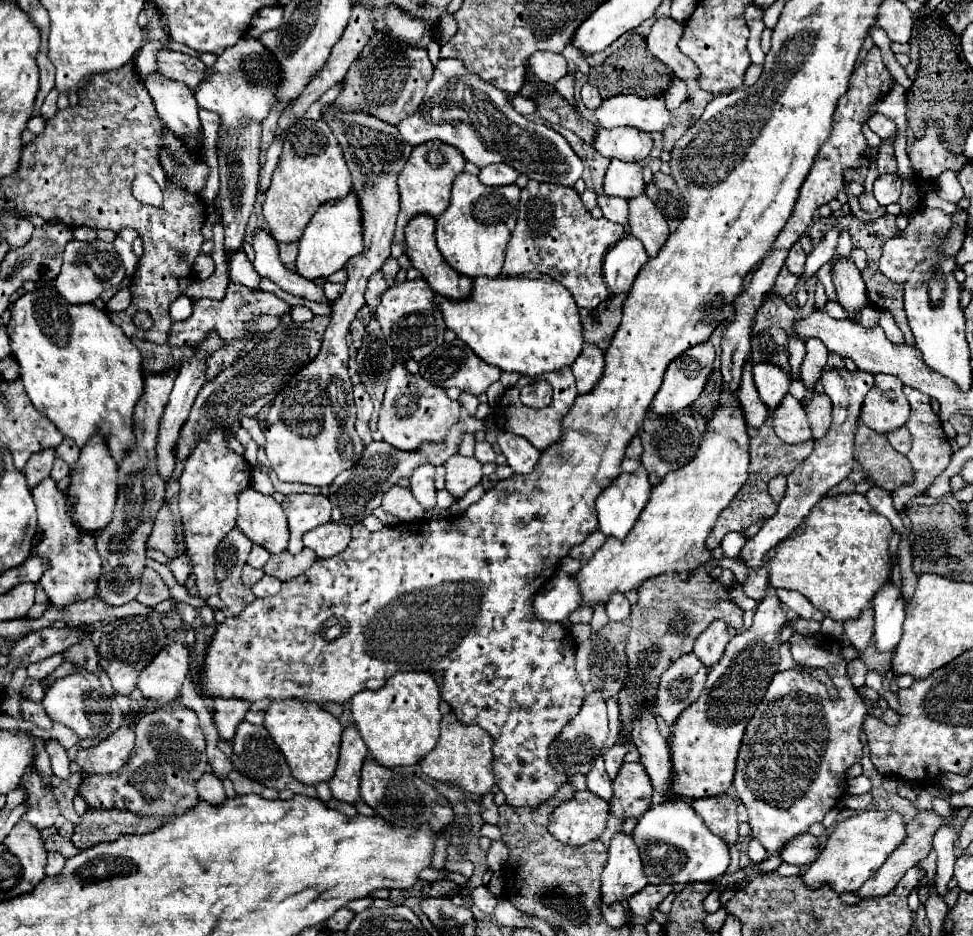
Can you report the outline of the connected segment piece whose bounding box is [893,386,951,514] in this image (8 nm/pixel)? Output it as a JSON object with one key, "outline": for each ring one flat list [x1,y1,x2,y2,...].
{"outline":[[909,386,903,388,909,404,911,404,911,416,907,420,907,428,911,430,913,434,913,444,911,444,911,450,907,452,907,458,911,462,911,468,913,468,913,484,905,484,905,488,897,488,893,492,893,502,895,502,895,510,901,514,905,508,907,508,907,502,923,492,949,464,949,458,951,458,951,444,949,440,945,438,945,432,941,428,941,422,939,422,939,416,931,410,931,398,921,394,919,390,913,390]]}

